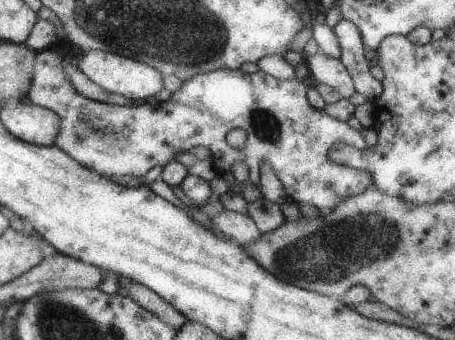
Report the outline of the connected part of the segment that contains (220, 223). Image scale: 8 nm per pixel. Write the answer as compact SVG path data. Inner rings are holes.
M223 211L209 218L209 223L201 225L206 229L211 226L217 232L225 234L227 238L237 243L241 248L248 242L255 240L259 235L259 229L251 217L235 211Z

